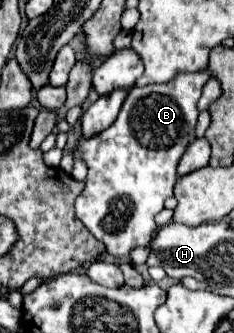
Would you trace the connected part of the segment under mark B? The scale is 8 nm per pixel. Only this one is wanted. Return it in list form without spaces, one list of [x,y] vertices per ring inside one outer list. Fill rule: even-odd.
[[[177,74],[163,84],[147,84],[143,88],[133,86],[117,120],[103,130],[101,134],[85,140],[81,144],[83,160],[89,168],[85,190],[75,200],[75,214],[87,226],[87,230],[107,246],[111,256],[125,256],[131,248],[147,246],[157,232],[155,214],[163,210],[165,198],[173,196],[173,186],[177,182],[177,162],[183,156],[185,148],[195,140],[195,122],[197,122],[197,100],[201,88],[207,80],[207,74]]]

